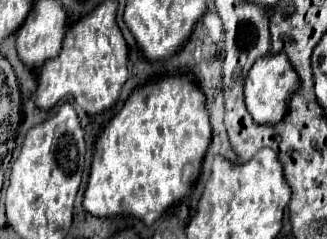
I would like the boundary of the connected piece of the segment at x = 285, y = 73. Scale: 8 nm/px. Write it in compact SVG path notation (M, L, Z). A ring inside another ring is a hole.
M286 54L258 58L258 62L254 62L254 66L250 68L250 74L246 78L246 108L256 124L276 126L284 120L290 100L298 92L298 88L300 88L300 78L298 78L294 66L288 62Z

